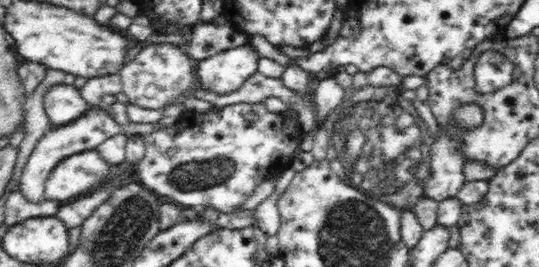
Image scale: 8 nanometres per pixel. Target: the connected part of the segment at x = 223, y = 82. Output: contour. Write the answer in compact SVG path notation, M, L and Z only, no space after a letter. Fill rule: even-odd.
M248 43L197 61L202 89L224 95L239 90L258 71L259 53Z

